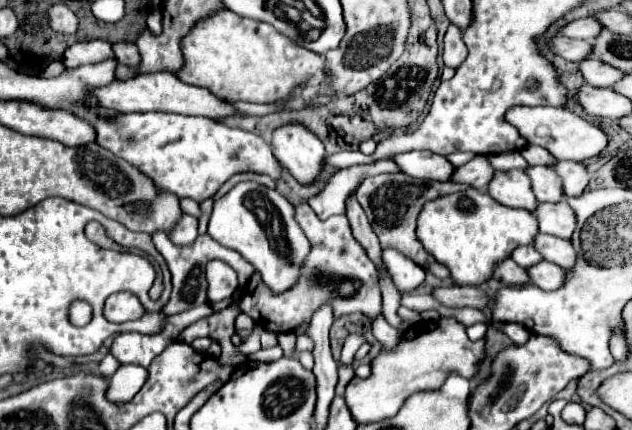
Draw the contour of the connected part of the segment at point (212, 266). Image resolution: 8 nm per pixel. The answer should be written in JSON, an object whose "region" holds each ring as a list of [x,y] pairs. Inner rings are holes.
{"region":[[[221,260],[209,262],[209,266],[207,266],[207,282],[209,282],[209,290],[207,290],[209,302],[219,302],[223,298],[229,298],[237,290],[237,274],[235,274],[235,270],[231,270]]]}

